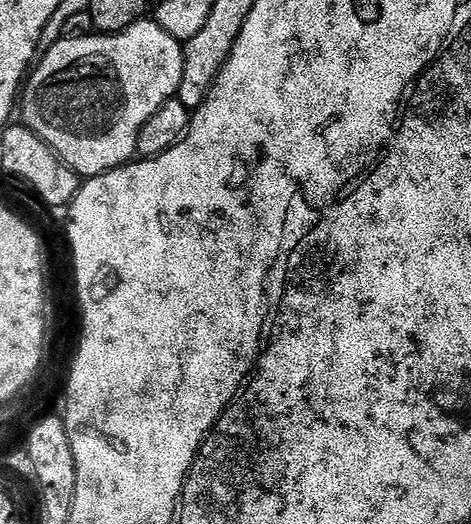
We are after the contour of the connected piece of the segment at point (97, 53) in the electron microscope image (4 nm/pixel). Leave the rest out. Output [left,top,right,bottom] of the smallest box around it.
[18,18,183,178]

